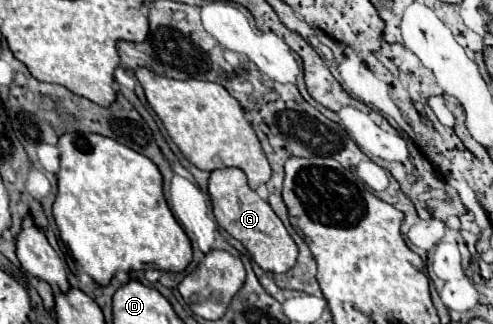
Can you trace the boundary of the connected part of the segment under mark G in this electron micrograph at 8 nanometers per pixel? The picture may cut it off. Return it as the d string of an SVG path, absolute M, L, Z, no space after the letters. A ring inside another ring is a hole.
M214 169L208 179L208 195L218 225L226 229L234 239L238 239L264 271L286 273L294 267L298 257L296 243L272 211L272 207L248 187L242 169Z

